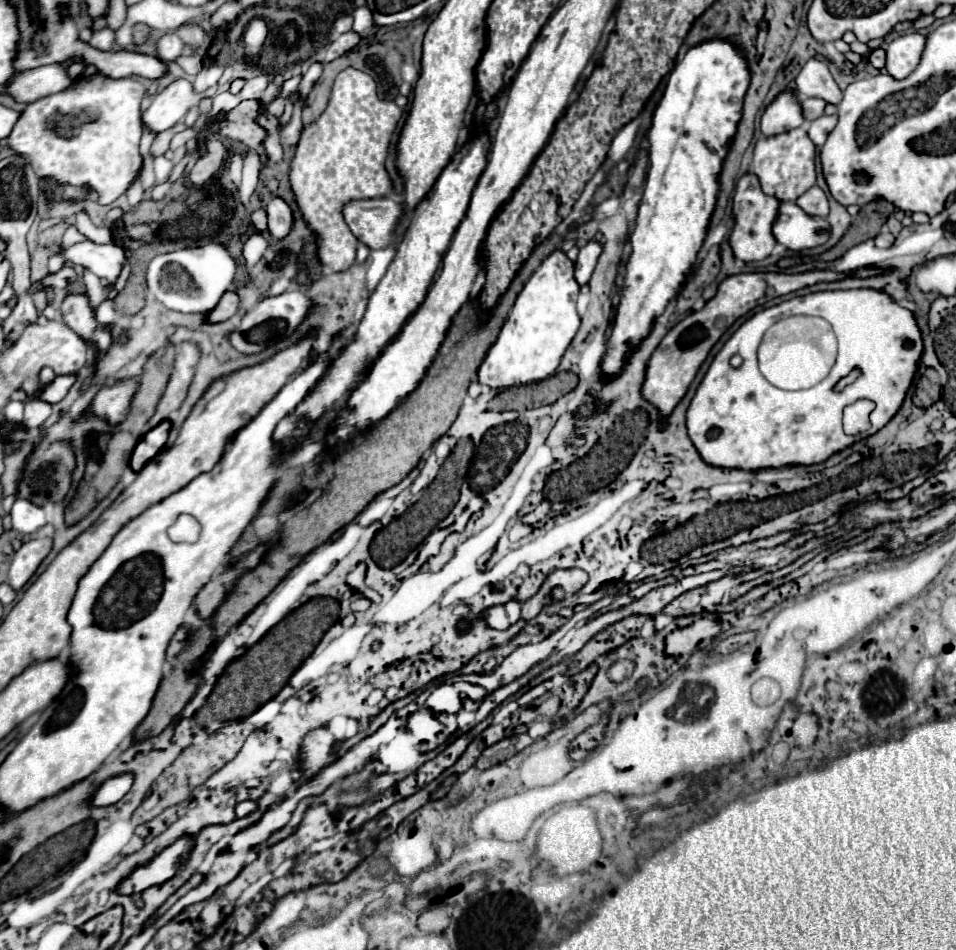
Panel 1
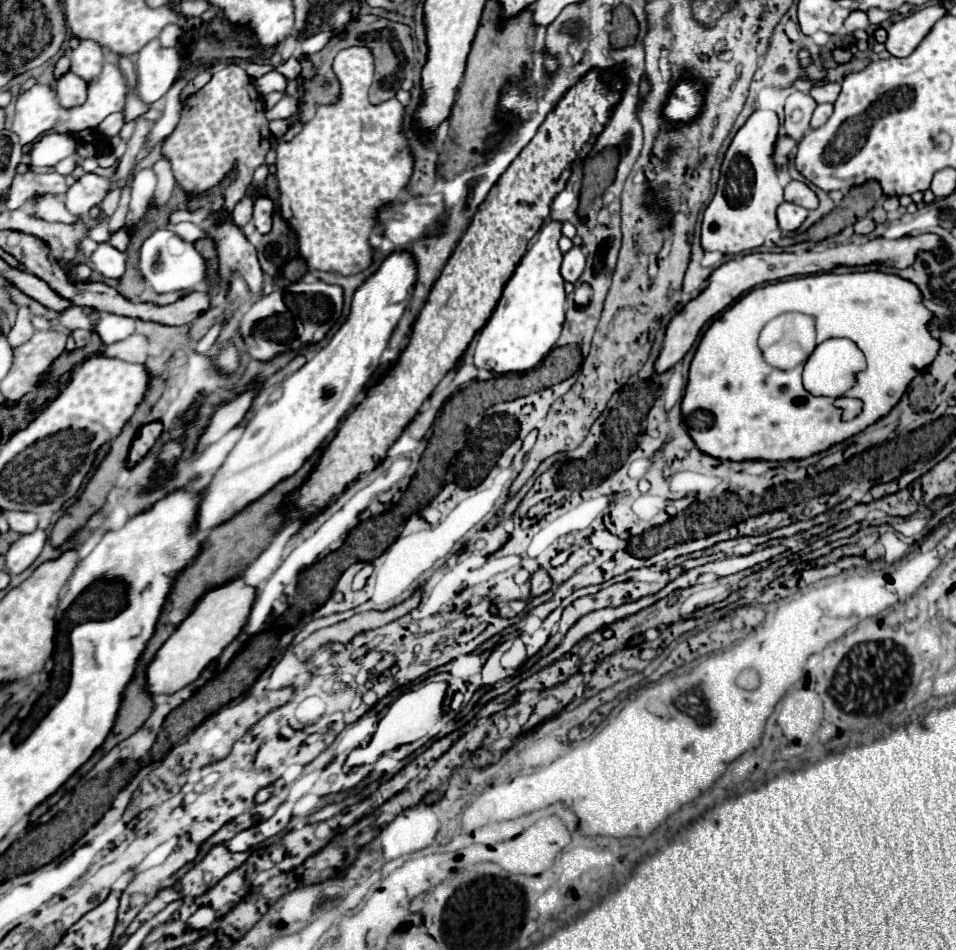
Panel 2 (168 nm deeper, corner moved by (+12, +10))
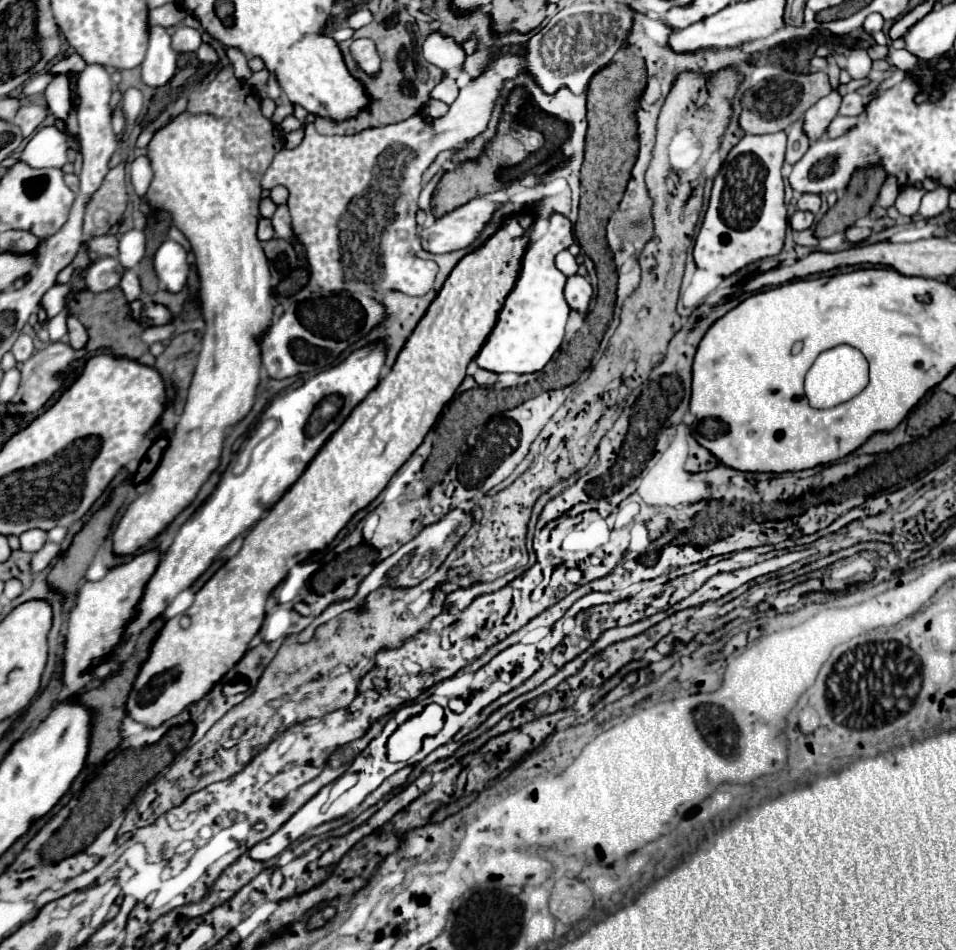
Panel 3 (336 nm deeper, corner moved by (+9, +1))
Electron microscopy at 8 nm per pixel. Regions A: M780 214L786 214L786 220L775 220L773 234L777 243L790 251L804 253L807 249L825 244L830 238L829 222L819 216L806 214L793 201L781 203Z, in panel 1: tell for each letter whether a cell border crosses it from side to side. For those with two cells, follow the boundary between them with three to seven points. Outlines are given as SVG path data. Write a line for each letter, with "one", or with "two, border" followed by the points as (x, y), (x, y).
A: one

